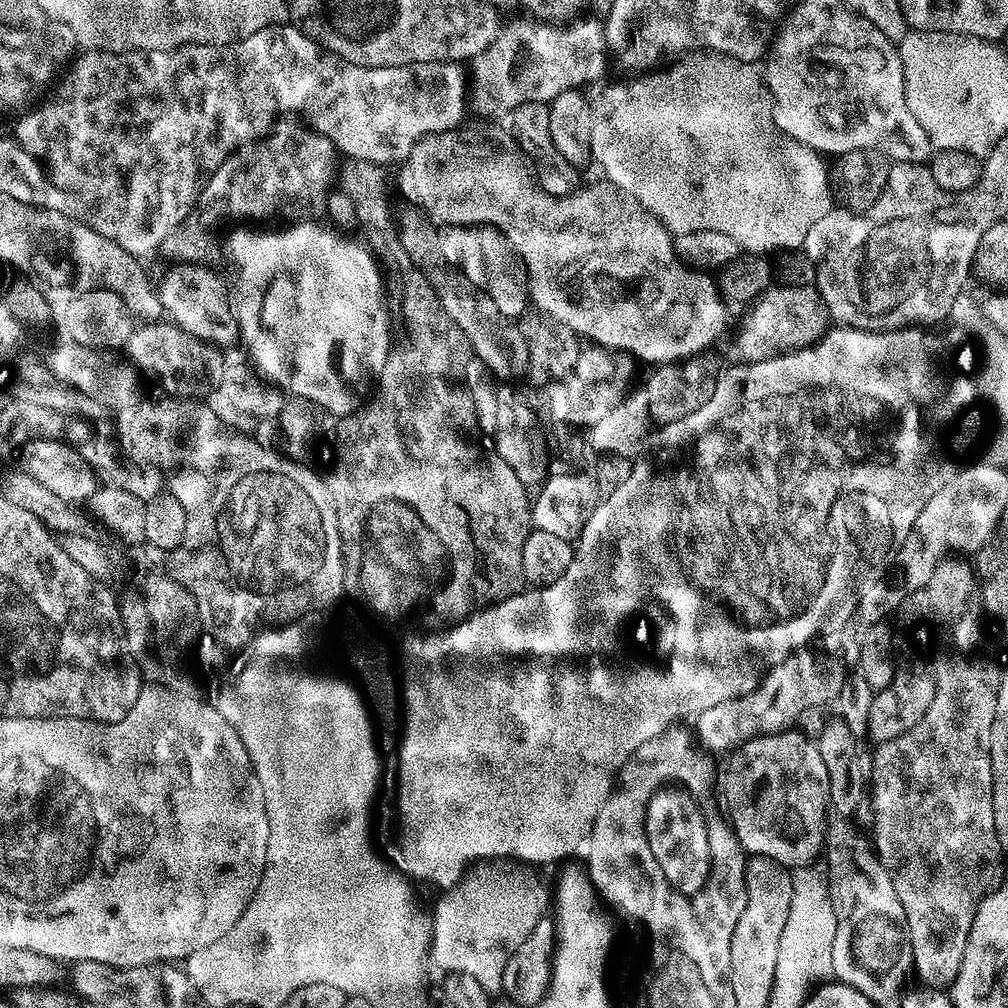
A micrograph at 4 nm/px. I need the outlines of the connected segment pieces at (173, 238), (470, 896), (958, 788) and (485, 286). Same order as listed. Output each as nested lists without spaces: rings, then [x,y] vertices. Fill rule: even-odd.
[[[277,123],[267,136],[243,148],[236,149],[231,156],[218,166],[203,181],[196,198],[196,205],[190,214],[176,229],[161,242],[159,251],[165,252],[172,262],[200,262],[205,258],[204,243],[208,240],[208,231],[219,226],[223,220],[268,220],[271,216],[292,216],[295,212],[308,212],[315,204],[325,203],[330,189],[338,176],[338,153],[324,136],[301,124]]]
[[[511,858],[476,862],[469,868],[430,912],[430,960],[433,965],[441,964],[444,970],[470,974],[482,990],[496,994],[501,991],[506,962],[510,962],[518,946],[526,942],[530,930],[545,919],[547,912],[544,911],[550,908],[550,892],[544,889],[543,882],[532,873],[535,871],[529,865]]]
[[[938,696],[930,702],[930,710],[922,714],[918,726],[910,726],[906,734],[879,745],[872,756],[872,772],[870,768],[870,840],[875,856],[892,876],[894,891],[905,911],[902,924],[913,947],[914,976],[923,987],[935,990],[951,989],[958,978],[977,903],[1000,883],[1006,860],[994,826],[990,738],[996,704],[992,696],[984,696],[984,702],[980,702],[980,696],[978,702],[962,702],[962,708],[958,702],[946,702],[944,696]]]
[[[450,224],[439,229],[438,246],[446,254],[446,262],[466,274],[468,281],[480,291],[494,298],[494,306],[503,316],[515,318],[528,306],[528,278],[510,242],[497,228],[483,224]]]

